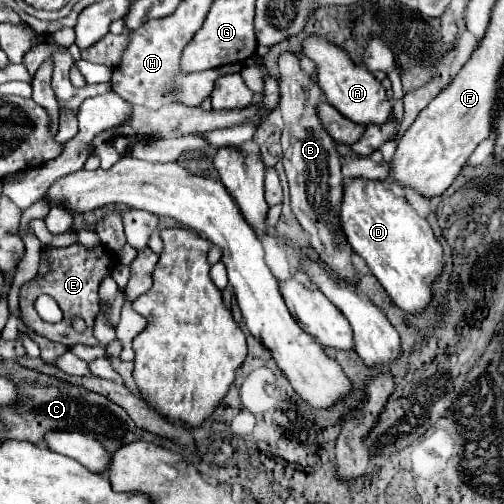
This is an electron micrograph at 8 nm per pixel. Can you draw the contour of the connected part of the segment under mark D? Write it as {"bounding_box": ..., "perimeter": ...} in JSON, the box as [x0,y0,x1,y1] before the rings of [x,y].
{"bounding_box":[340,178,444,314],"perimeter":[[[354,178],[344,186],[344,198],[342,198],[342,212],[340,212],[342,228],[346,238],[350,240],[350,246],[358,256],[364,258],[368,264],[370,272],[378,278],[378,282],[384,286],[392,302],[404,310],[406,314],[422,314],[424,308],[432,302],[434,298],[434,282],[444,270],[444,260],[442,260],[442,246],[434,238],[430,224],[420,218],[410,202],[404,198],[396,198],[382,182],[364,182],[362,178]]]}

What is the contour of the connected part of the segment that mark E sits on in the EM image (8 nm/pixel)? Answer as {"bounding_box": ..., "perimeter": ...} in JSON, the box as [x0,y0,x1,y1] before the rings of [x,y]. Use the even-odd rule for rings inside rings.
{"bounding_box":[20,244,112,346],"perimeter":[[[80,244],[74,246],[66,246],[66,248],[48,248],[46,256],[50,258],[50,274],[44,274],[42,278],[34,278],[26,284],[20,286],[20,310],[22,310],[22,320],[26,322],[26,326],[30,326],[32,330],[44,334],[46,338],[60,342],[64,346],[74,346],[74,344],[84,344],[84,346],[96,346],[98,340],[92,334],[94,328],[94,318],[98,314],[98,286],[100,282],[112,274],[112,258],[106,252],[106,248],[98,246],[96,250],[86,250]],[[40,294],[48,294],[52,296],[58,306],[64,312],[64,322],[58,324],[48,324],[44,320],[40,320],[40,316],[34,310],[34,302]],[[72,316],[82,316],[86,322],[86,332],[84,334],[76,334],[70,326],[70,318]]]}

